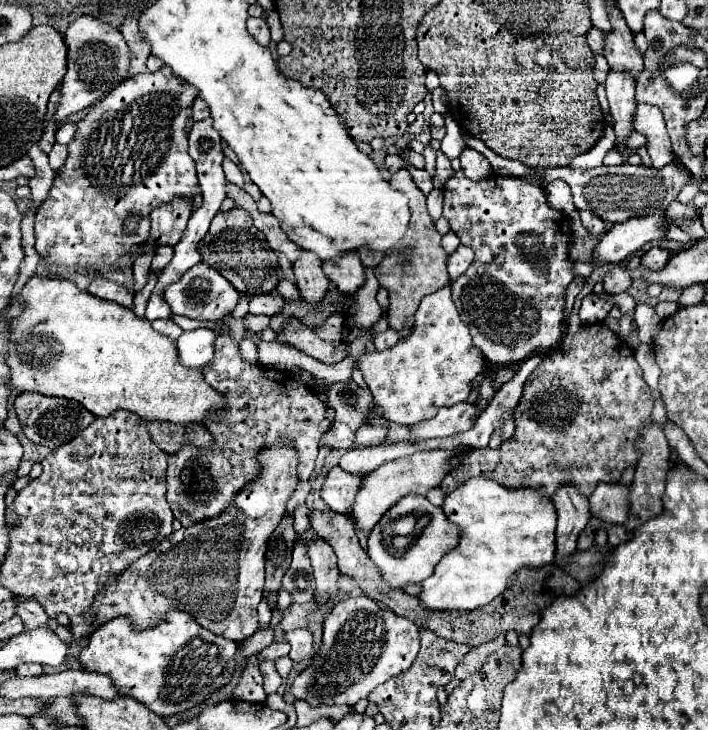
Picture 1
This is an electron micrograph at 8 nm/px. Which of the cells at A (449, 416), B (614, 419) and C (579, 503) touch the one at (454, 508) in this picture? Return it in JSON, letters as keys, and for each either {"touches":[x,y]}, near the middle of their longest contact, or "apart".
{"A":"apart","B":{"touches":[501,485]},"C":{"touches":[555,528]}}

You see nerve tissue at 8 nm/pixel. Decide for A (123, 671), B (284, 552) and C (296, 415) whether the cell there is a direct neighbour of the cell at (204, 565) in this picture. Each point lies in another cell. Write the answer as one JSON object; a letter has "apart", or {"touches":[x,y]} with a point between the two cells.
{"A":{"touches":[164,618]},"B":{"touches":[265,553]},"C":{"touches":[255,479]}}

